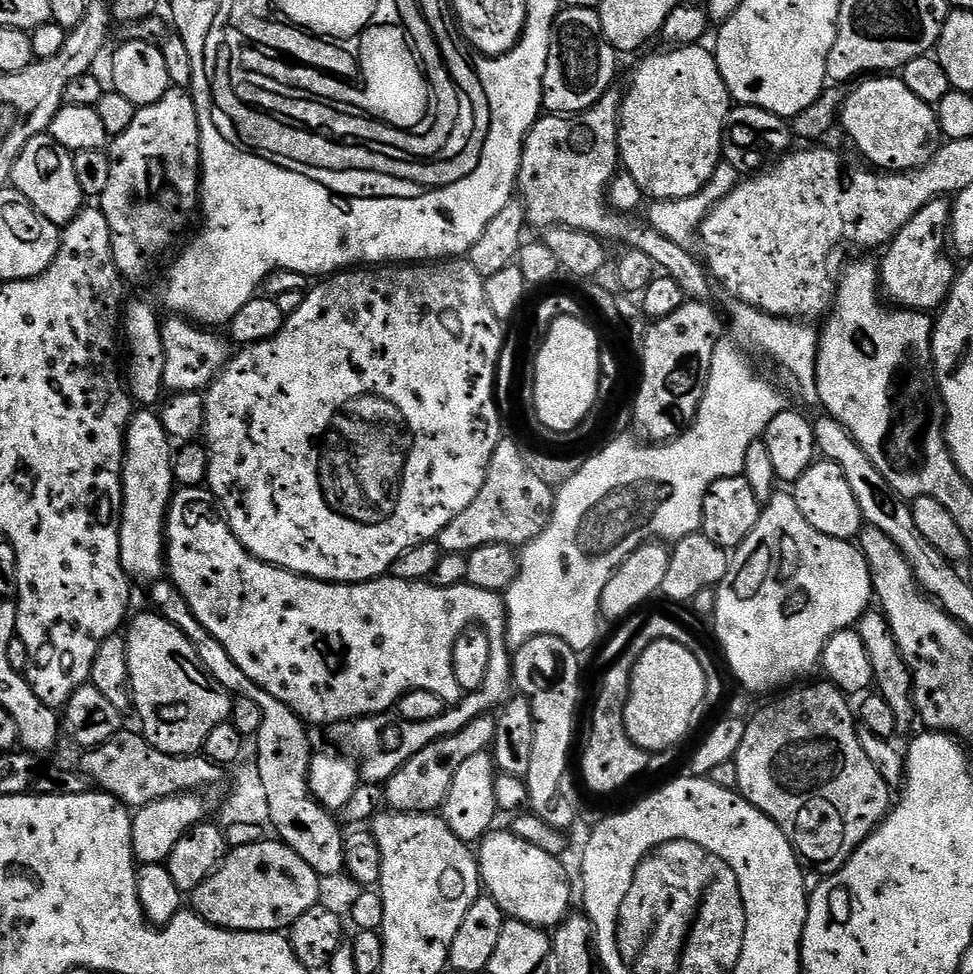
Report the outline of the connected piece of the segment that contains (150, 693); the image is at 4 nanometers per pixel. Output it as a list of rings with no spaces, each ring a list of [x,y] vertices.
[[[152,610],[134,616],[127,625],[126,639],[132,702],[134,712],[140,715],[142,735],[167,756],[197,755],[210,738],[210,730],[231,717],[234,697],[202,666],[178,626]]]

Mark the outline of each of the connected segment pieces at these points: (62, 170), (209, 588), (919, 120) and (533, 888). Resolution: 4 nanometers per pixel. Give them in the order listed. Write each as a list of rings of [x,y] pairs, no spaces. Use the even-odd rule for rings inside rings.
[[[51,134],[35,136],[26,142],[12,167],[10,184],[26,194],[28,201],[57,226],[70,223],[86,204],[84,191],[78,186],[78,178],[74,175],[72,153],[63,148]]]
[[[177,487],[172,493],[171,502],[168,504],[166,572],[170,577],[171,584],[180,591],[182,598],[186,598],[190,610],[194,610],[194,618],[198,618],[198,622],[202,622],[202,626],[206,626],[206,630],[210,630],[210,634],[214,634],[214,638],[218,638],[218,642],[222,642],[222,646],[226,646],[226,654],[230,654],[230,658],[234,658],[234,662],[238,662],[240,669],[251,680],[258,682],[258,686],[262,686],[262,690],[270,690],[270,694],[274,694],[274,698],[278,698],[278,702],[286,702],[286,706],[290,706],[290,710],[294,710],[294,714],[298,714],[305,725],[336,724],[339,720],[356,720],[359,716],[364,716],[361,720],[354,721],[349,728],[332,728],[328,732],[329,738],[341,748],[339,751],[358,765],[363,783],[384,784],[405,762],[414,758],[414,754],[418,754],[418,750],[430,746],[430,742],[438,742],[438,738],[446,738],[450,734],[454,734],[462,726],[470,723],[474,717],[491,713],[508,703],[514,692],[514,681],[512,678],[512,652],[506,639],[508,635],[508,615],[501,593],[478,590],[467,582],[449,588],[438,588],[428,582],[395,578],[367,580],[365,584],[330,584],[326,580],[311,580],[308,576],[299,576],[296,572],[287,572],[285,568],[276,568],[272,564],[262,562],[258,557],[249,554],[242,546],[242,542],[238,542],[238,538],[230,530],[227,520],[218,518],[218,516],[216,520],[215,514],[208,512],[206,505],[199,504],[200,494],[202,494],[200,488]],[[475,624],[483,628],[490,638],[490,670],[486,674],[486,682],[481,686],[479,693],[467,697],[468,708],[460,708],[457,712],[449,711],[447,715],[430,718],[430,722],[406,722],[401,716],[395,714],[376,716],[379,712],[386,711],[387,708],[388,711],[395,709],[400,697],[414,690],[430,690],[430,694],[438,694],[438,698],[442,698],[445,702],[451,701],[452,692],[454,693],[452,678],[454,642],[458,638],[458,634],[462,634]]]
[[[880,74],[860,83],[855,85],[857,88],[853,92],[849,91],[845,95],[844,107],[840,109],[839,119],[842,128],[844,124],[845,134],[856,143],[857,150],[855,151],[865,161],[868,159],[869,165],[892,172],[911,172],[913,168],[921,168],[923,164],[930,162],[930,158],[940,149],[942,143],[940,123],[936,117],[935,107],[922,102],[922,98],[918,98],[918,94],[911,92],[910,86],[906,86],[903,79],[892,74]]]
[[[493,830],[479,841],[478,863],[483,891],[503,910],[505,917],[521,920],[535,928],[555,929],[569,915],[572,888],[568,885],[568,872],[557,857],[522,842],[511,830]]]

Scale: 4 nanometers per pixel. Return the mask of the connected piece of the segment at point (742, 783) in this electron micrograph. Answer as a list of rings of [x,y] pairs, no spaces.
[[[831,682],[823,683],[808,684],[805,688],[800,688],[797,692],[792,692],[789,696],[784,696],[781,700],[776,700],[773,704],[766,705],[761,712],[754,713],[752,721],[749,719],[744,725],[742,746],[738,746],[735,762],[738,766],[738,791],[740,795],[749,800],[759,812],[769,816],[777,824],[782,830],[782,834],[786,834],[786,838],[792,844],[797,857],[807,867],[809,864],[814,871],[820,872],[819,874],[831,874],[841,868],[852,857],[854,850],[858,850],[858,846],[862,846],[862,842],[866,837],[888,815],[890,811],[890,800],[888,804],[890,785],[882,778],[882,774],[878,774],[878,770],[874,770],[874,762],[870,762],[870,758],[866,758],[866,750],[862,750],[862,742],[858,742],[858,734],[856,733],[858,720],[854,715],[853,705],[852,708],[848,705],[849,697],[841,692],[835,684]]]

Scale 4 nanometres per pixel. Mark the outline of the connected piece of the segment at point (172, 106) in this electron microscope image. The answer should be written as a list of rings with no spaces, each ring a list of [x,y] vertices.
[[[173,86],[169,88],[165,96],[158,98],[158,102],[147,104],[144,108],[137,108],[134,114],[134,122],[130,122],[130,130],[122,130],[122,134],[111,141],[110,155],[112,158],[110,182],[106,185],[104,193],[98,197],[98,206],[106,214],[106,222],[110,222],[110,242],[114,250],[114,262],[118,266],[121,277],[131,285],[130,283],[136,284],[139,280],[147,278],[148,259],[151,256],[162,255],[187,230],[188,223],[192,220],[192,215],[195,212],[197,215],[200,208],[200,127],[198,126],[196,104],[192,101],[191,95],[185,89]]]

